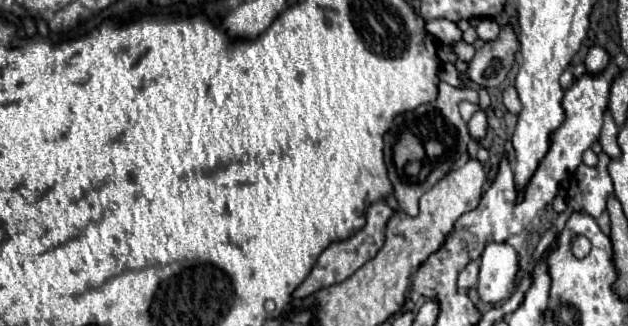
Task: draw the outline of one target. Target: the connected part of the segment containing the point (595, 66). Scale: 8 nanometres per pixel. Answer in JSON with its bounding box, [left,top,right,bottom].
[585,46,609,72]

